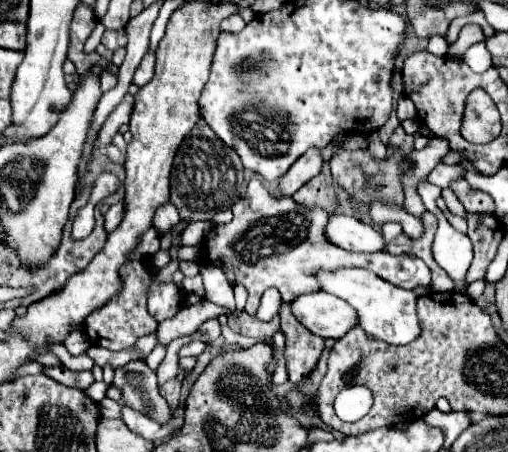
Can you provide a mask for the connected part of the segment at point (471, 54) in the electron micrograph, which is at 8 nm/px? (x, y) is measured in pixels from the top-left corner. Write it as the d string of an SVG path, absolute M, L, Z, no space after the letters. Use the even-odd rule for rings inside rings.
M475 43L467 49L465 53L465 63L475 71L475 73L485 73L491 67L491 55L485 49L485 43Z

